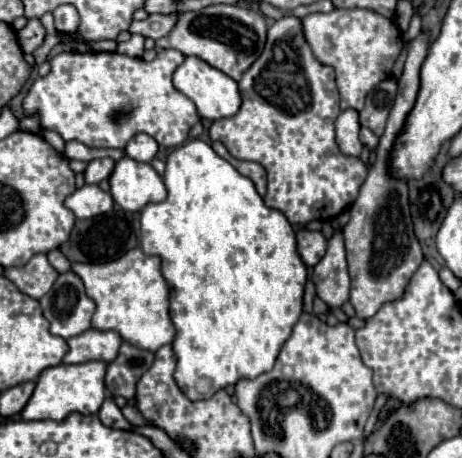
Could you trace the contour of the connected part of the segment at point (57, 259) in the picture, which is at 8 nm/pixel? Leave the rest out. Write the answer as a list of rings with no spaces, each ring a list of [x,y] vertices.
[[[59,249],[47,253],[47,257],[49,257],[49,263],[51,263],[59,273],[65,273],[65,271],[71,269],[71,263],[65,259],[65,255],[63,255]]]

